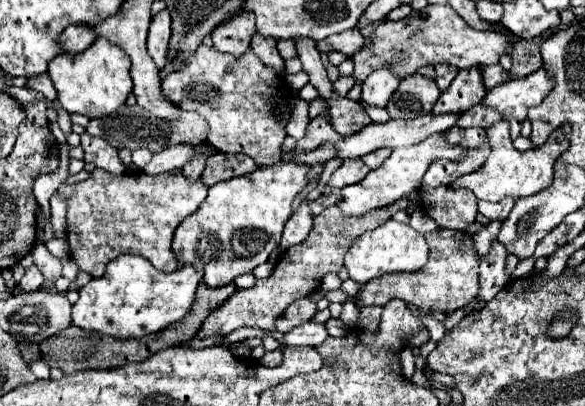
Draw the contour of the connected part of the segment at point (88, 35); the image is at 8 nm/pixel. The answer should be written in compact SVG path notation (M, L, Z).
M70 25L60 35L64 51L86 51L86 47L90 47L96 39L98 35L94 35L94 27L90 25Z

